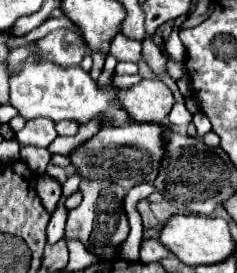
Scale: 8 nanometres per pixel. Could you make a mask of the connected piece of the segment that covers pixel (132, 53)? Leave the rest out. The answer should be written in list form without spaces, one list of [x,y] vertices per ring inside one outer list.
[[[118,33],[110,45],[110,53],[118,61],[132,61],[138,63],[142,59],[142,41],[126,37],[124,33]]]

